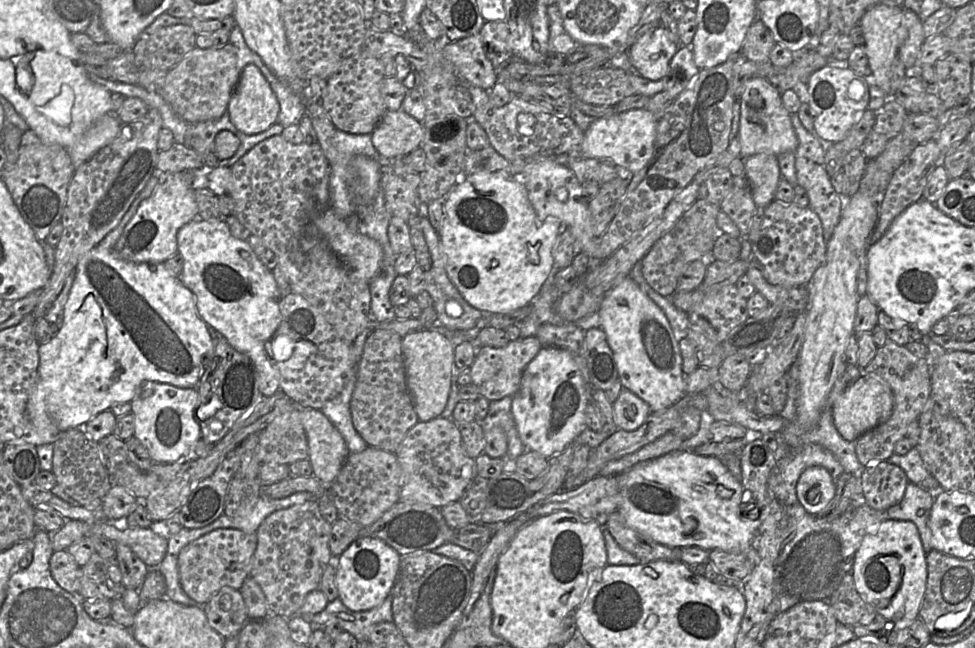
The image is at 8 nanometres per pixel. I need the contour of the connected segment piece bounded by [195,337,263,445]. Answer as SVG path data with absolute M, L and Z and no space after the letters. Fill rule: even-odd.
M224 337L216 343L212 361L202 374L197 390L198 403L195 407L195 418L201 429L201 439L210 445L219 442L235 422L263 397L257 385L255 368L251 359L234 349ZM214 395L218 396L221 408L213 417L202 421L199 419L199 410ZM214 420L219 420L222 423L222 429L219 432L212 431L210 427Z

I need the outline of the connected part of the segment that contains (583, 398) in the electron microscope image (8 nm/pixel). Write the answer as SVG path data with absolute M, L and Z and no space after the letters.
M542 347L523 371L520 388L513 396L511 411L526 451L535 451L547 460L562 453L572 444L585 426L588 399L580 370L571 355L557 347Z

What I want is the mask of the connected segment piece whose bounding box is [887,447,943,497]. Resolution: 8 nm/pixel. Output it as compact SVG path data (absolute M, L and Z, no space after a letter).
M912 447L905 455L897 455L894 453L887 461L900 467L905 472L909 482L930 492L933 497L936 496L938 491L943 491L938 481L926 468L917 448Z

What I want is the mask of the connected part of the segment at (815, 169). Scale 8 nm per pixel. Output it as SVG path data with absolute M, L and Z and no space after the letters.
M798 113L791 114L791 122L798 139L794 152L797 185L803 187L809 198L809 208L820 218L825 242L830 239L837 226L845 203L845 197L838 194L832 184L831 177L825 168L826 144L802 125Z

